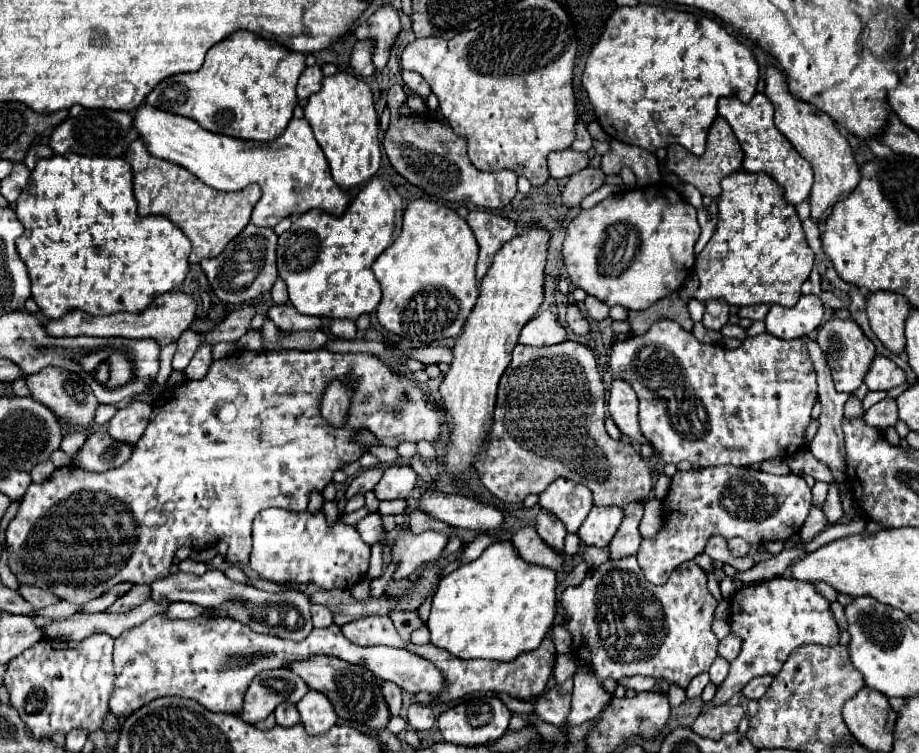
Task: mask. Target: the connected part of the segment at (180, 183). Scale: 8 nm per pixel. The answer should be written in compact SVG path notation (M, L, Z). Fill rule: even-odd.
M141 138L133 140L125 152L125 160L133 168L133 194L137 200L137 210L141 216L159 214L169 218L181 232L191 240L193 250L189 256L191 264L197 264L203 258L215 258L223 252L225 244L235 238L249 222L251 210L259 200L259 186L249 184L239 192L219 192L199 182L189 170L179 164L159 160L147 154L147 148Z

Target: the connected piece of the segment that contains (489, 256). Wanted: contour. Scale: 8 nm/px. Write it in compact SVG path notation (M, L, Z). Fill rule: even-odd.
M471 210L467 214L467 224L471 226L479 244L479 260L477 260L477 282L479 282L487 274L497 250L517 236L517 228L513 220L485 210Z

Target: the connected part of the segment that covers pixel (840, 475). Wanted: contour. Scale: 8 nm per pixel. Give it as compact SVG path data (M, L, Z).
M803 338L805 346L807 346L807 352L809 352L809 358L815 366L815 372L817 372L817 384L819 384L819 400L821 400L821 406L823 406L823 412L819 416L819 430L815 434L815 438L811 440L809 444L809 452L821 460L823 464L827 464L827 468L831 470L835 482L843 484L847 474L845 474L845 448L843 448L843 432L841 432L841 418L843 418L843 404L847 402L847 394L843 392L837 392L833 388L833 376L831 376L831 370L829 370L829 364L827 364L827 358L823 356L823 350L819 348L817 340L813 338Z

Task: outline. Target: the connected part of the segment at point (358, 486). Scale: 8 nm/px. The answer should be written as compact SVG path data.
M375 466L375 468L367 468L367 470L361 470L355 480L349 484L347 488L347 498L355 496L355 494L365 494L367 490L373 490L377 486L377 482L381 480L383 476L383 468L381 466Z

